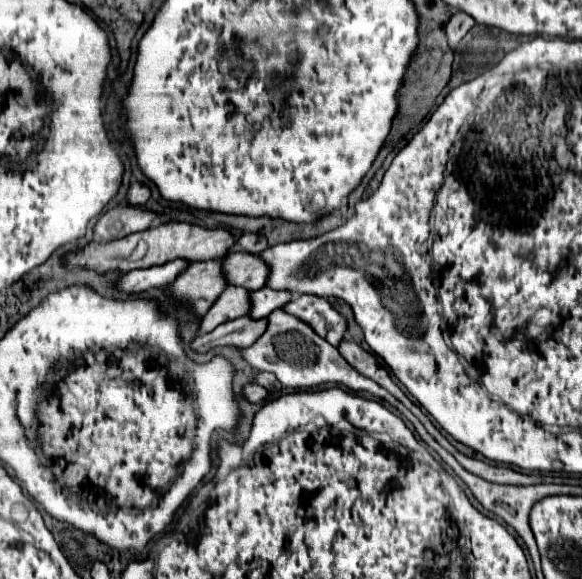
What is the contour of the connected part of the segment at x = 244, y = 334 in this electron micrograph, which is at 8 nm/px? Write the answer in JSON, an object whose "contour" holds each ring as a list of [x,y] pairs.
{"contour":[[[242,317],[234,319],[230,323],[218,325],[214,331],[200,335],[194,343],[192,349],[206,353],[214,347],[224,347],[224,345],[236,345],[236,347],[250,347],[256,339],[262,337],[262,333],[268,327],[268,319],[252,319],[252,317]]]}

